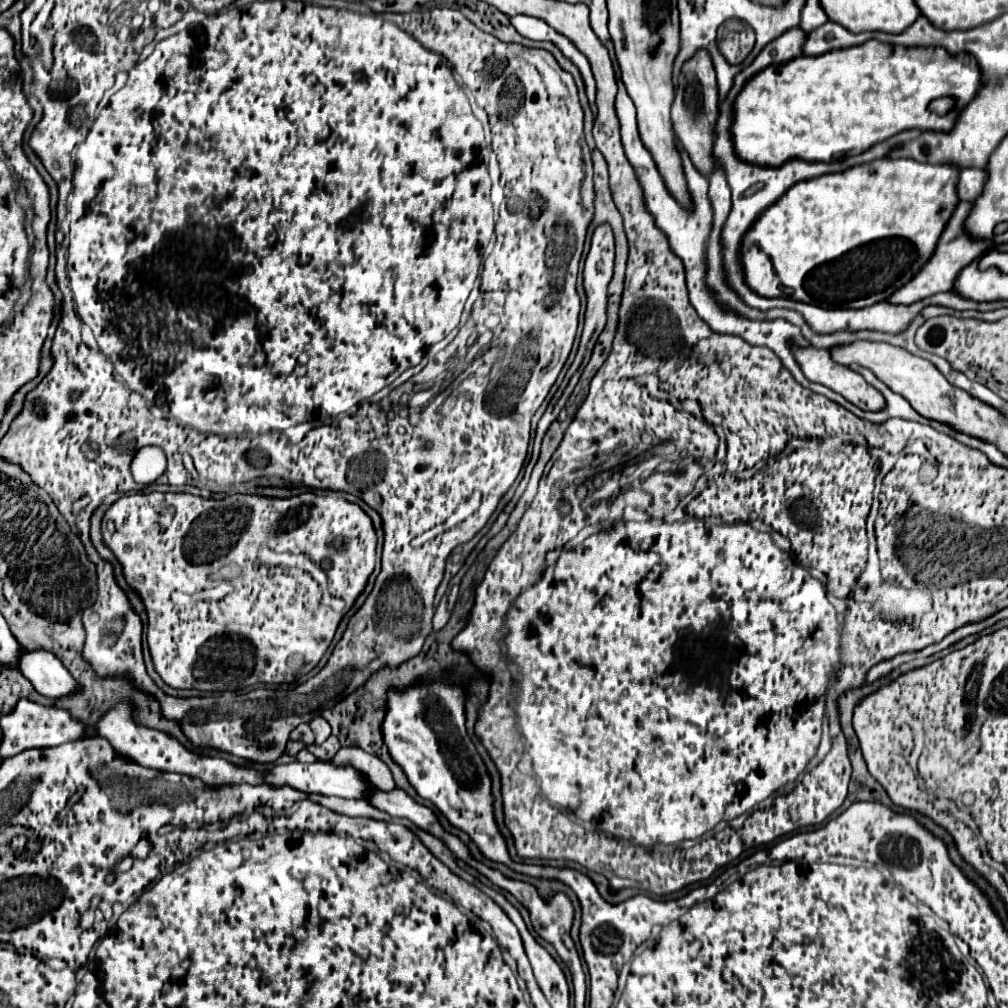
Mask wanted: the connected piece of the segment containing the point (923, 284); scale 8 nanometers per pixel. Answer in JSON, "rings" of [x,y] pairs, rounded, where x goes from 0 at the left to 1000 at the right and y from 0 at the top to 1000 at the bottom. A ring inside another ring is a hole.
{"rings":[[[951,197],[949,207],[945,209],[945,215],[941,217],[941,223],[938,223],[938,231],[934,231],[934,239],[930,239],[930,247],[926,249],[926,255],[922,257],[922,263],[916,263],[916,267],[910,269],[910,275],[906,275],[906,279],[902,279],[902,283],[896,283],[894,287],[890,287],[890,291],[886,291],[886,295],[882,295],[880,301],[884,301],[884,303],[904,303],[904,301],[914,299],[922,293],[941,289],[945,285],[945,277],[949,275],[949,271],[957,263],[967,259],[969,255],[973,255],[979,247],[985,245],[983,239],[965,239],[965,237],[957,235],[955,219],[961,213],[961,209],[963,209],[963,199],[953,199]]]}

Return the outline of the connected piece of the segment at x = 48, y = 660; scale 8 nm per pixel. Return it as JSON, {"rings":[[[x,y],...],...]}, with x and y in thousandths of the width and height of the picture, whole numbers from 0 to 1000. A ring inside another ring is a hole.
{"rings":[[[23,646],[19,664],[31,676],[35,686],[45,691],[59,693],[80,686],[80,680],[76,680],[72,670],[49,646]]]}

